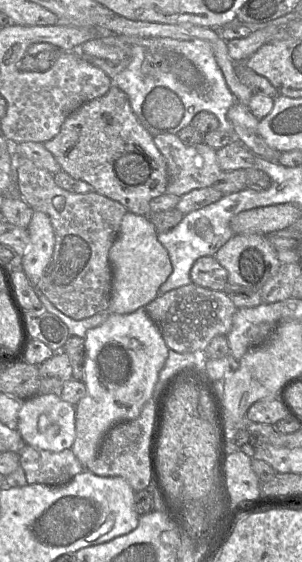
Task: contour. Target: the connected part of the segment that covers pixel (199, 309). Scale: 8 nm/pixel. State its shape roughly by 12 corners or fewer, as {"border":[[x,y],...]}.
{"border":[[193,282],[145,306],[169,349],[205,351],[237,310]]}

